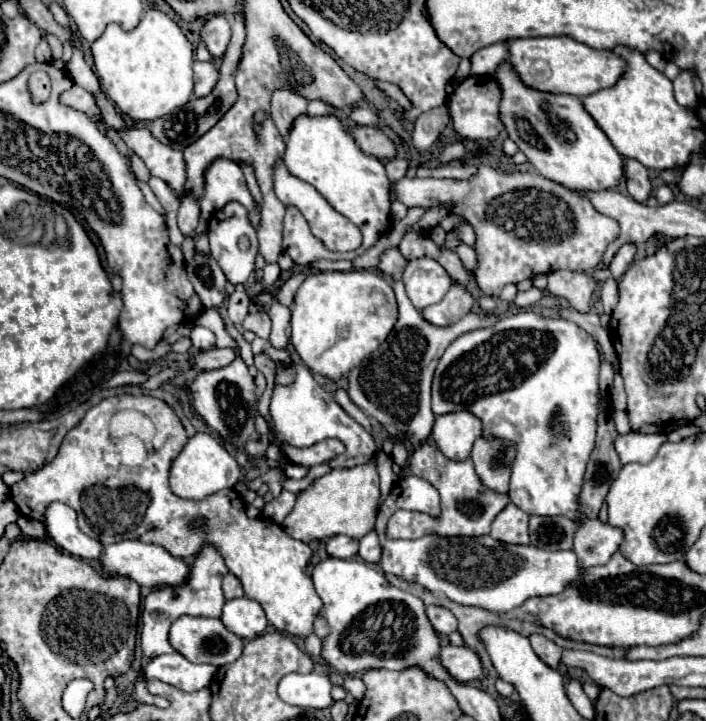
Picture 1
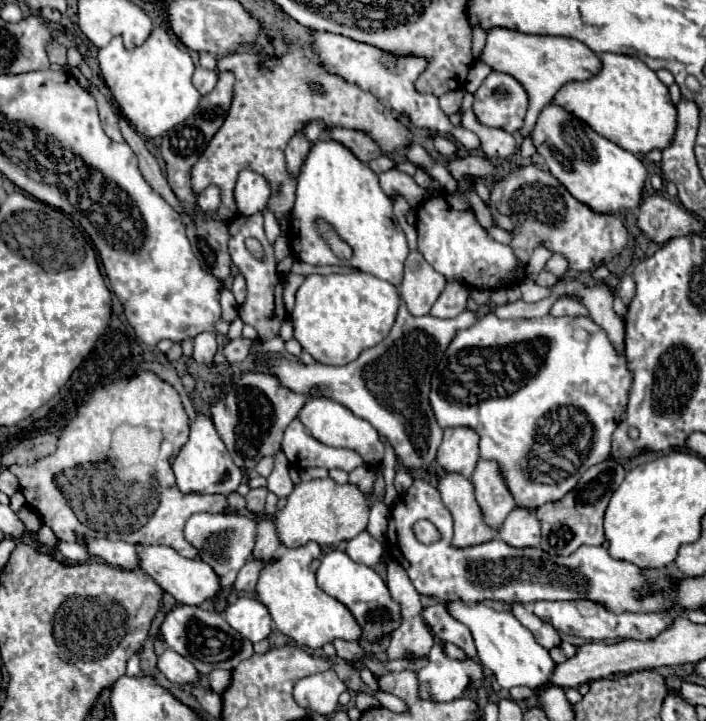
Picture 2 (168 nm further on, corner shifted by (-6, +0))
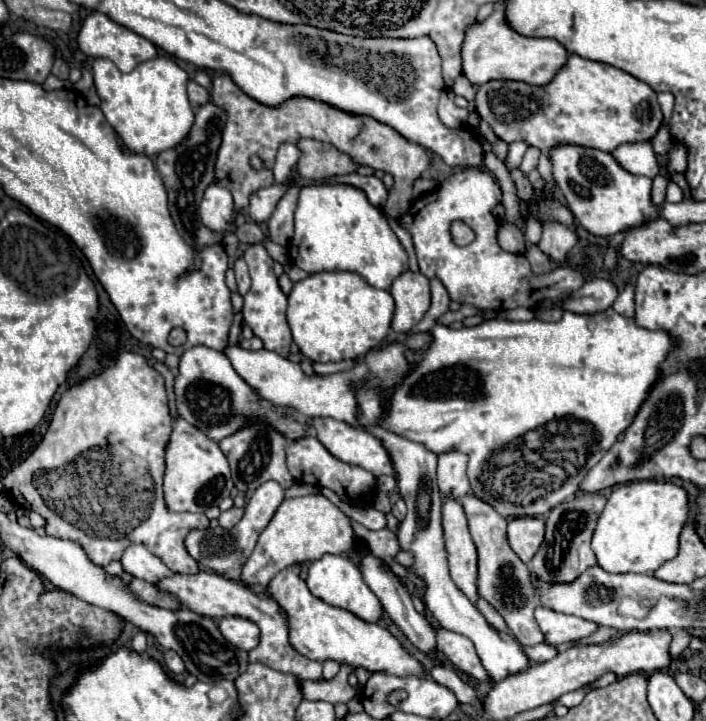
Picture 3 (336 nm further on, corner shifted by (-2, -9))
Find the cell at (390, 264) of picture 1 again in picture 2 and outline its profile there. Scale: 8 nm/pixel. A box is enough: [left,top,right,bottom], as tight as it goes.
[290,140,410,286]

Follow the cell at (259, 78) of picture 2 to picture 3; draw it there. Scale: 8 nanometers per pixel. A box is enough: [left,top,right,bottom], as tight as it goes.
[212,73,432,219]

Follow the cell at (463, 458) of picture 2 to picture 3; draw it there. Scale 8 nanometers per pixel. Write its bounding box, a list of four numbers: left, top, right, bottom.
[438,451,470,499]

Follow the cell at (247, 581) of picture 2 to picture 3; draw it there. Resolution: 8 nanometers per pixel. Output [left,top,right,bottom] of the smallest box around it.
[242,493,354,585]

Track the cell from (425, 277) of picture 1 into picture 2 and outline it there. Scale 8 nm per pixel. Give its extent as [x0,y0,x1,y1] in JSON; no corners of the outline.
[393,198,446,316]

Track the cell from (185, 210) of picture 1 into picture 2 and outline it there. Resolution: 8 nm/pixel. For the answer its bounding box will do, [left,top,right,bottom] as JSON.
[196,186,220,216]

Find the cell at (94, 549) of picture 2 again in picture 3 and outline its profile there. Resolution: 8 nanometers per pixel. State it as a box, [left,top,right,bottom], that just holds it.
[122,545,174,585]

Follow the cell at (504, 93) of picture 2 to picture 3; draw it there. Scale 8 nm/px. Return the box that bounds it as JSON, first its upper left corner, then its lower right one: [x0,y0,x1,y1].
[476,53,662,151]

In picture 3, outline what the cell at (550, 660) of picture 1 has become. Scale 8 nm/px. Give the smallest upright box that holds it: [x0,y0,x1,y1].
[460,495,544,645]

